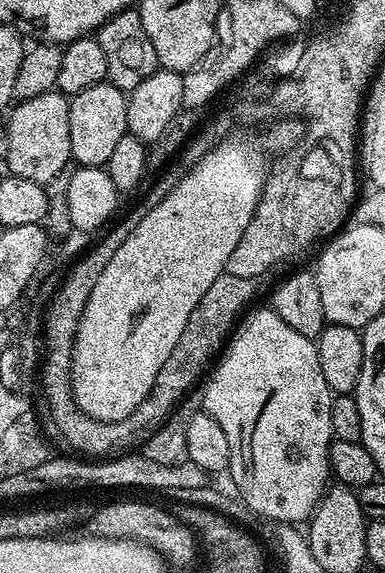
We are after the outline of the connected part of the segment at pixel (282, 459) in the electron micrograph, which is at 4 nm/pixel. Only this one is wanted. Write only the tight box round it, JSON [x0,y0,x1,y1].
[202,309,333,527]

